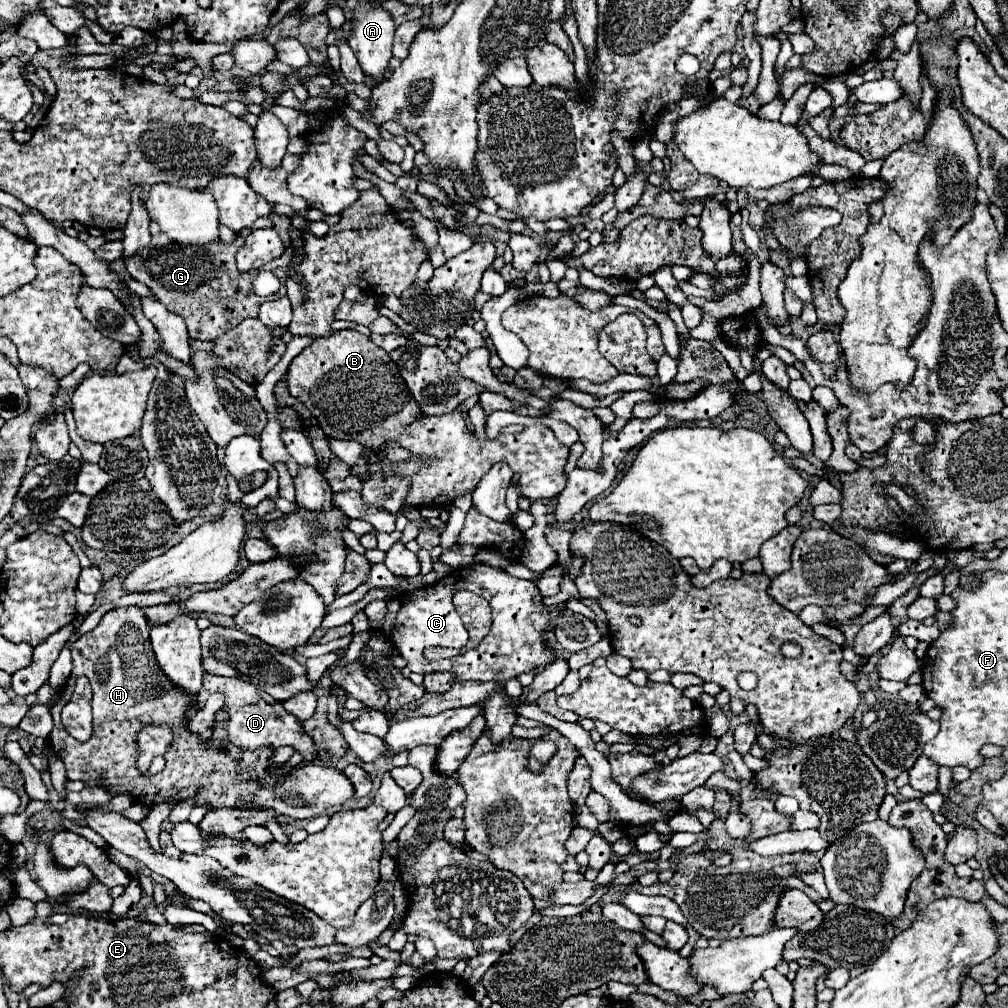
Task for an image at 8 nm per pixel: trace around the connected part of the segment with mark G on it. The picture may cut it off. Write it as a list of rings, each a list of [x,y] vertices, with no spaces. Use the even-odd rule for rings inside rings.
[[[158,234],[148,242],[144,252],[136,252],[136,256],[128,256],[124,262],[126,270],[138,282],[146,284],[170,312],[180,314],[186,320],[190,338],[216,340],[242,320],[258,318],[258,308],[266,300],[286,296],[286,288],[280,288],[280,292],[270,298],[256,296],[252,290],[252,274],[238,272],[224,258],[224,250],[228,248],[236,248],[236,242],[216,242],[204,248],[180,248],[180,244],[168,240],[168,236]]]

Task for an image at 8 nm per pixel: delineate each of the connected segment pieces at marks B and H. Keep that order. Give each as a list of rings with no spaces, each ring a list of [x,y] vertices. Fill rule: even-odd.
[[[338,330],[332,332],[328,340],[314,340],[292,360],[286,382],[290,386],[290,394],[306,404],[324,434],[336,440],[356,440],[364,446],[380,448],[384,440],[396,440],[396,436],[400,436],[400,432],[404,432],[404,428],[408,428],[412,420],[424,416],[420,412],[420,406],[416,406],[416,400],[412,400],[412,394],[408,392],[408,386],[404,384],[404,378],[400,376],[400,370],[396,368],[388,352],[376,348],[376,344],[372,344],[368,336],[356,330]]]
[[[130,606],[110,610],[92,632],[80,636],[72,644],[74,670],[50,710],[54,728],[48,734],[48,744],[64,762],[68,780],[80,780],[90,788],[102,786],[112,796],[130,794],[134,802],[148,808],[162,802],[194,798],[196,806],[208,804],[210,808],[244,810],[270,808],[278,814],[290,816],[292,820],[318,816],[352,798],[354,788],[350,780],[334,768],[304,764],[286,774],[278,774],[280,766],[272,766],[268,762],[274,754],[272,746],[258,752],[256,758],[260,760],[236,760],[228,756],[226,748],[210,748],[198,734],[192,734],[188,724],[192,720],[190,716],[196,714],[196,696],[188,698],[186,692],[180,692],[180,688],[160,672],[160,664],[156,664],[156,654],[152,652],[148,638],[150,626],[142,608]],[[82,674],[90,680],[94,690],[94,732],[88,742],[72,738],[60,722],[60,712],[72,696],[74,680]],[[144,724],[172,724],[172,730],[176,732],[170,750],[164,754],[166,768],[148,778],[136,768],[136,732],[140,732]]]

